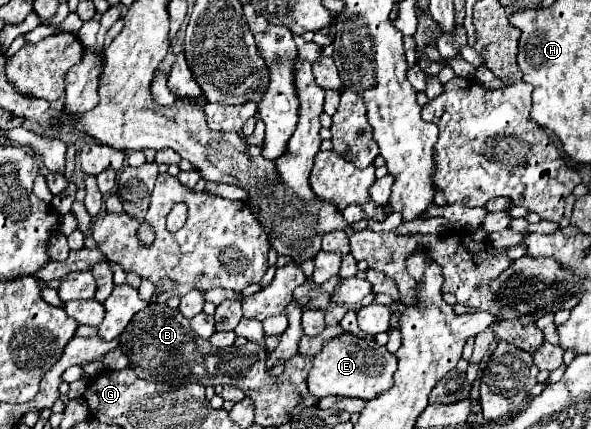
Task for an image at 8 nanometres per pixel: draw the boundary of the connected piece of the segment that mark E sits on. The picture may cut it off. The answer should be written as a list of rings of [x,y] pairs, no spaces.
[[[341,334],[339,338],[323,344],[323,350],[313,358],[313,368],[307,376],[307,388],[311,396],[349,396],[371,400],[377,394],[385,392],[393,384],[393,374],[397,370],[397,358],[375,340],[357,334]]]

